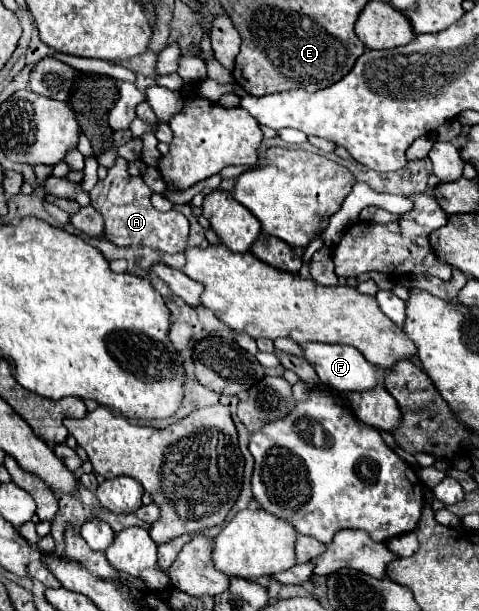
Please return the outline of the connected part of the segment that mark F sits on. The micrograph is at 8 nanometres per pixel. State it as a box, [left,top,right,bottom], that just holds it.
[303,344,387,392]

